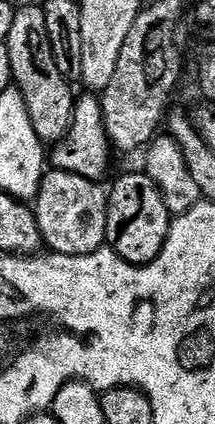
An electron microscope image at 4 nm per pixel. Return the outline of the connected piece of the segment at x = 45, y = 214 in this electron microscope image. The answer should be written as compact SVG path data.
M50 170L43 175L32 207L42 243L51 253L59 256L87 256L106 244L108 192L102 187L97 180L89 180L71 172Z

